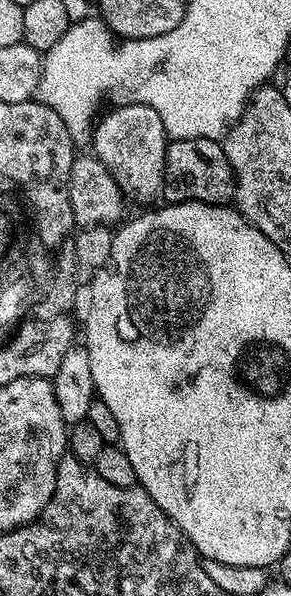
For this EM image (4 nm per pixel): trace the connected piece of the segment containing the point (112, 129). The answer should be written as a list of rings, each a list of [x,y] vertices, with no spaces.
[[[117,104],[104,118],[95,122],[90,134],[91,152],[114,175],[121,190],[140,201],[148,201],[164,187],[164,164],[170,140],[164,124],[149,105]]]

